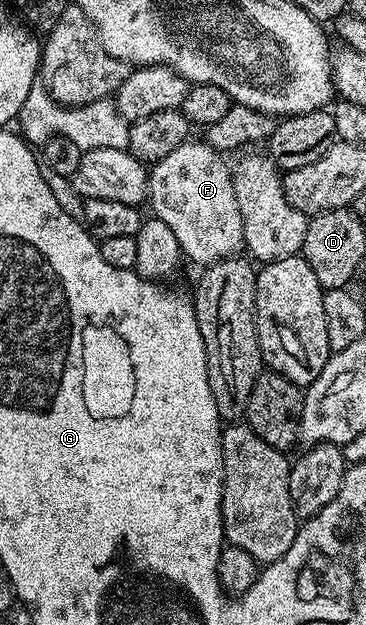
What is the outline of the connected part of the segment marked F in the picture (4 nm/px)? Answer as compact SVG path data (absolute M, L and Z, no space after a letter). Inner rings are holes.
M190 138L178 150L166 154L166 158L151 165L148 173L147 203L152 204L151 215L157 220L166 222L174 238L178 238L178 246L185 257L188 256L199 266L207 266L235 256L244 248L244 218L245 209L238 202L232 185L233 169L221 153L216 152L203 139Z

